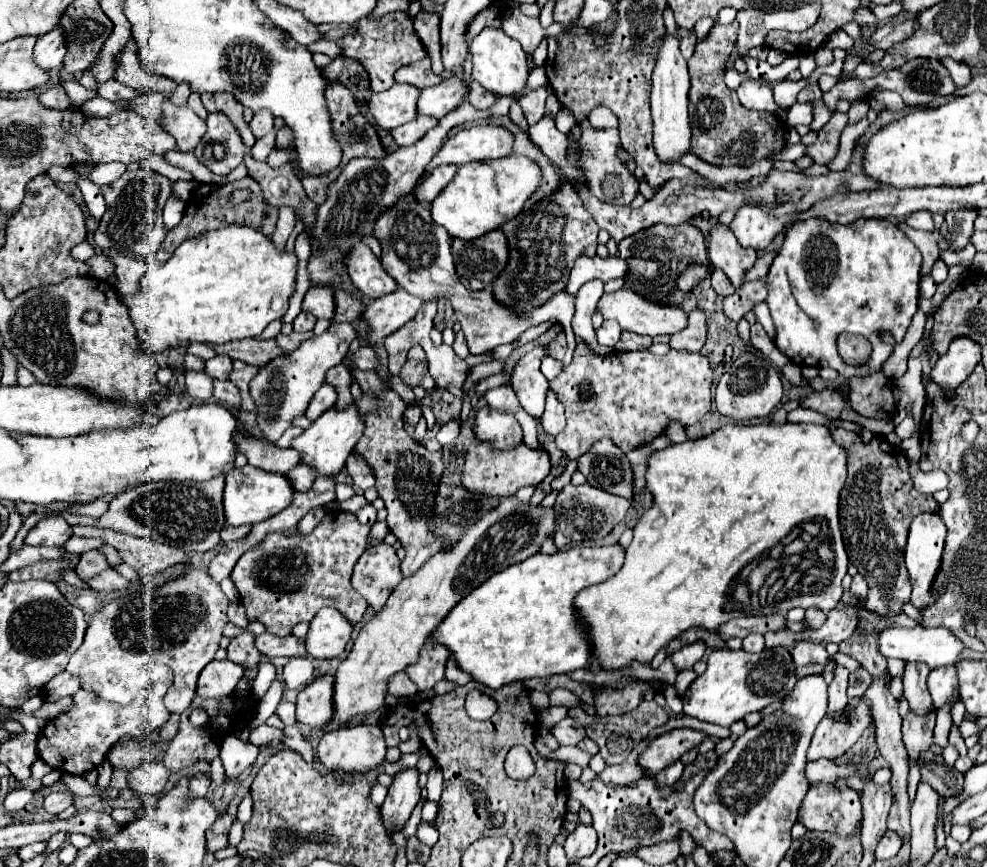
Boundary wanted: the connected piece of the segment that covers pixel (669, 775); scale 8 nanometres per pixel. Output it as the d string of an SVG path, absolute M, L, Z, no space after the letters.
M677 760L677 762L673 762L671 766L667 766L665 770L661 770L661 772L655 776L655 780L657 780L659 784L675 784L675 782L681 778L683 768L685 768L685 764L683 764L681 760Z

